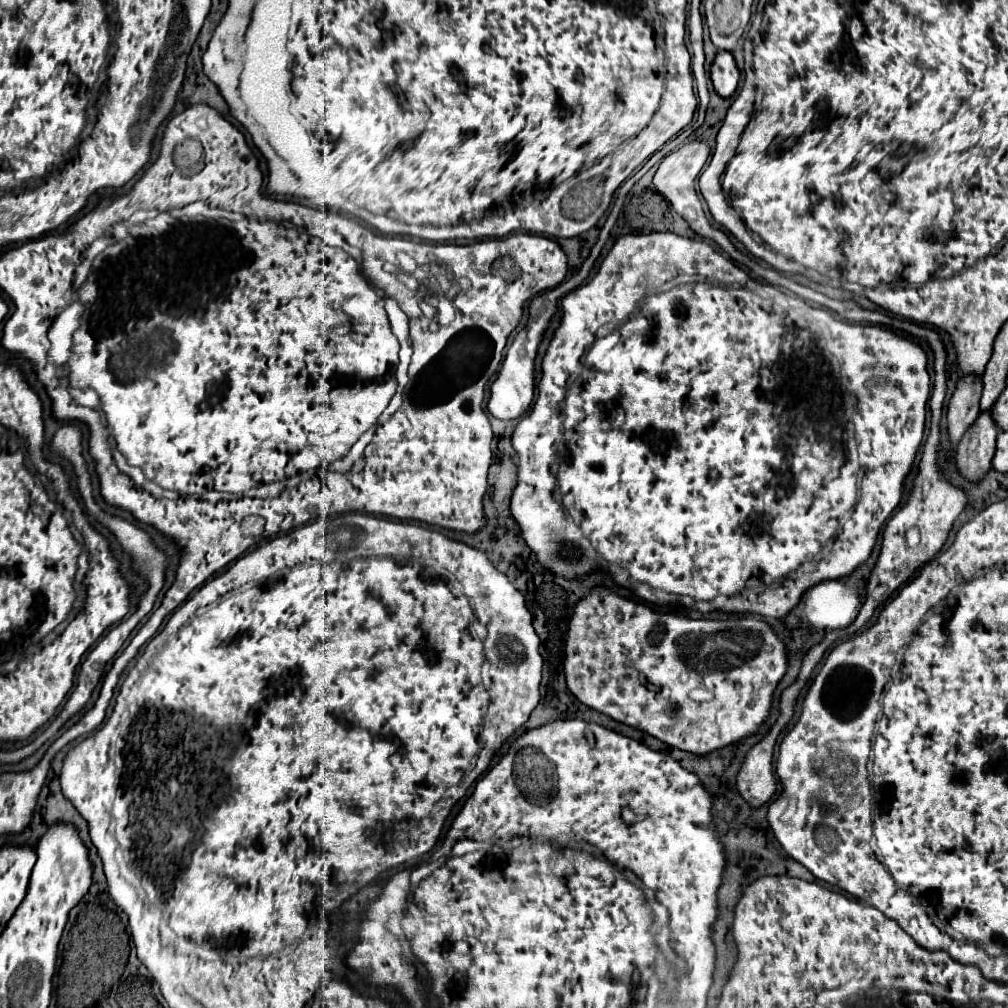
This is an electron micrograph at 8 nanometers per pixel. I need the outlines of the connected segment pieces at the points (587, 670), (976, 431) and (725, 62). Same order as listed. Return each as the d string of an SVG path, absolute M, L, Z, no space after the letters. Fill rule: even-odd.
M597 587L597 589L591 591L591 595L587 595L585 599L581 599L577 603L575 615L569 621L563 671L565 671L569 691L581 703L585 703L587 707L591 707L599 713L605 713L605 715L613 717L615 721L631 725L639 731L645 731L645 733L661 739L663 743L667 743L671 747L677 747L677 749L683 749L683 751L695 753L695 755L707 755L707 753L711 753L711 751L715 751L723 745L741 741L743 737L749 737L749 735L759 731L759 725L769 715L771 693L787 671L787 651L785 651L785 645L771 631L771 627L767 623L763 623L761 619L755 619L755 617L743 617L743 619L687 619L679 613L657 613L643 603L619 597L617 593L613 593L609 589Z
M981 411L957 447L957 469L969 481L979 481L989 471L995 453L995 437L997 427L991 411Z
M719 51L711 65L711 81L721 97L729 97L739 83L739 69L731 51Z

